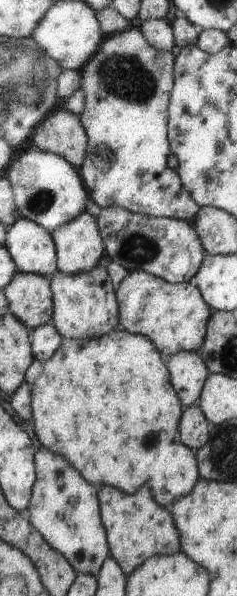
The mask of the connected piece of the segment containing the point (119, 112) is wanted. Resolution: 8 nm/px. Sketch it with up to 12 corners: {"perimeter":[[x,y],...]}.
{"perimeter":[[142,30],[81,69],[93,202],[193,223],[166,166],[175,56]]}

